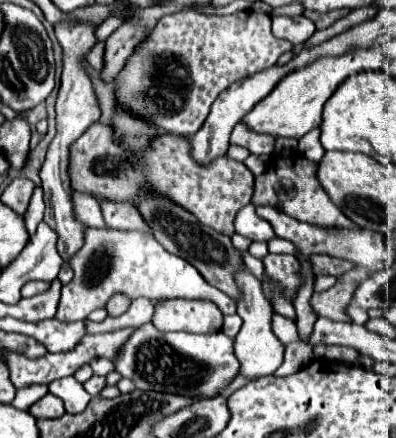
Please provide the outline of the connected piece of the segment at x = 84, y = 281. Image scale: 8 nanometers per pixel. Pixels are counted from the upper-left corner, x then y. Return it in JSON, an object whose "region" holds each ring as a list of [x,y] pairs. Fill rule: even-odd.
{"region":[[[73,192],[75,202],[75,216],[85,220],[87,226],[91,226],[85,234],[85,246],[75,254],[71,266],[75,270],[75,278],[63,286],[61,300],[57,306],[55,318],[61,322],[77,322],[85,320],[91,310],[101,308],[107,304],[107,300],[115,292],[127,294],[133,302],[131,308],[119,316],[111,318],[107,316],[103,322],[91,322],[85,320],[85,328],[89,334],[97,332],[111,332],[117,328],[129,328],[129,326],[141,326],[151,320],[153,316],[153,302],[161,298],[203,298],[215,302],[223,314],[235,314],[237,302],[231,300],[227,294],[223,294],[219,288],[213,288],[195,266],[191,266],[187,260],[169,254],[155,238],[143,234],[143,232],[115,232],[111,228],[105,228],[101,204],[97,198]],[[105,228],[105,230],[97,230]],[[145,296],[145,298],[137,298]],[[151,298],[151,300],[147,300]]]}

